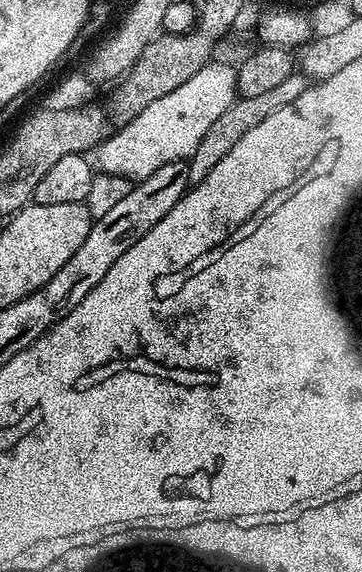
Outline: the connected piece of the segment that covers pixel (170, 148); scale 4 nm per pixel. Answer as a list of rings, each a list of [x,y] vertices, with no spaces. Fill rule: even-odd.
[[[210,61],[193,77],[181,83],[176,90],[168,95],[163,95],[154,103],[149,103],[145,110],[141,111],[128,123],[116,130],[110,137],[102,142],[93,153],[93,163],[98,172],[105,174],[117,174],[130,181],[143,180],[148,178],[159,167],[165,163],[188,160],[195,152],[198,152],[201,139],[204,138],[209,126],[222,114],[227,111],[237,99],[238,89],[236,87],[236,68],[225,63]]]

